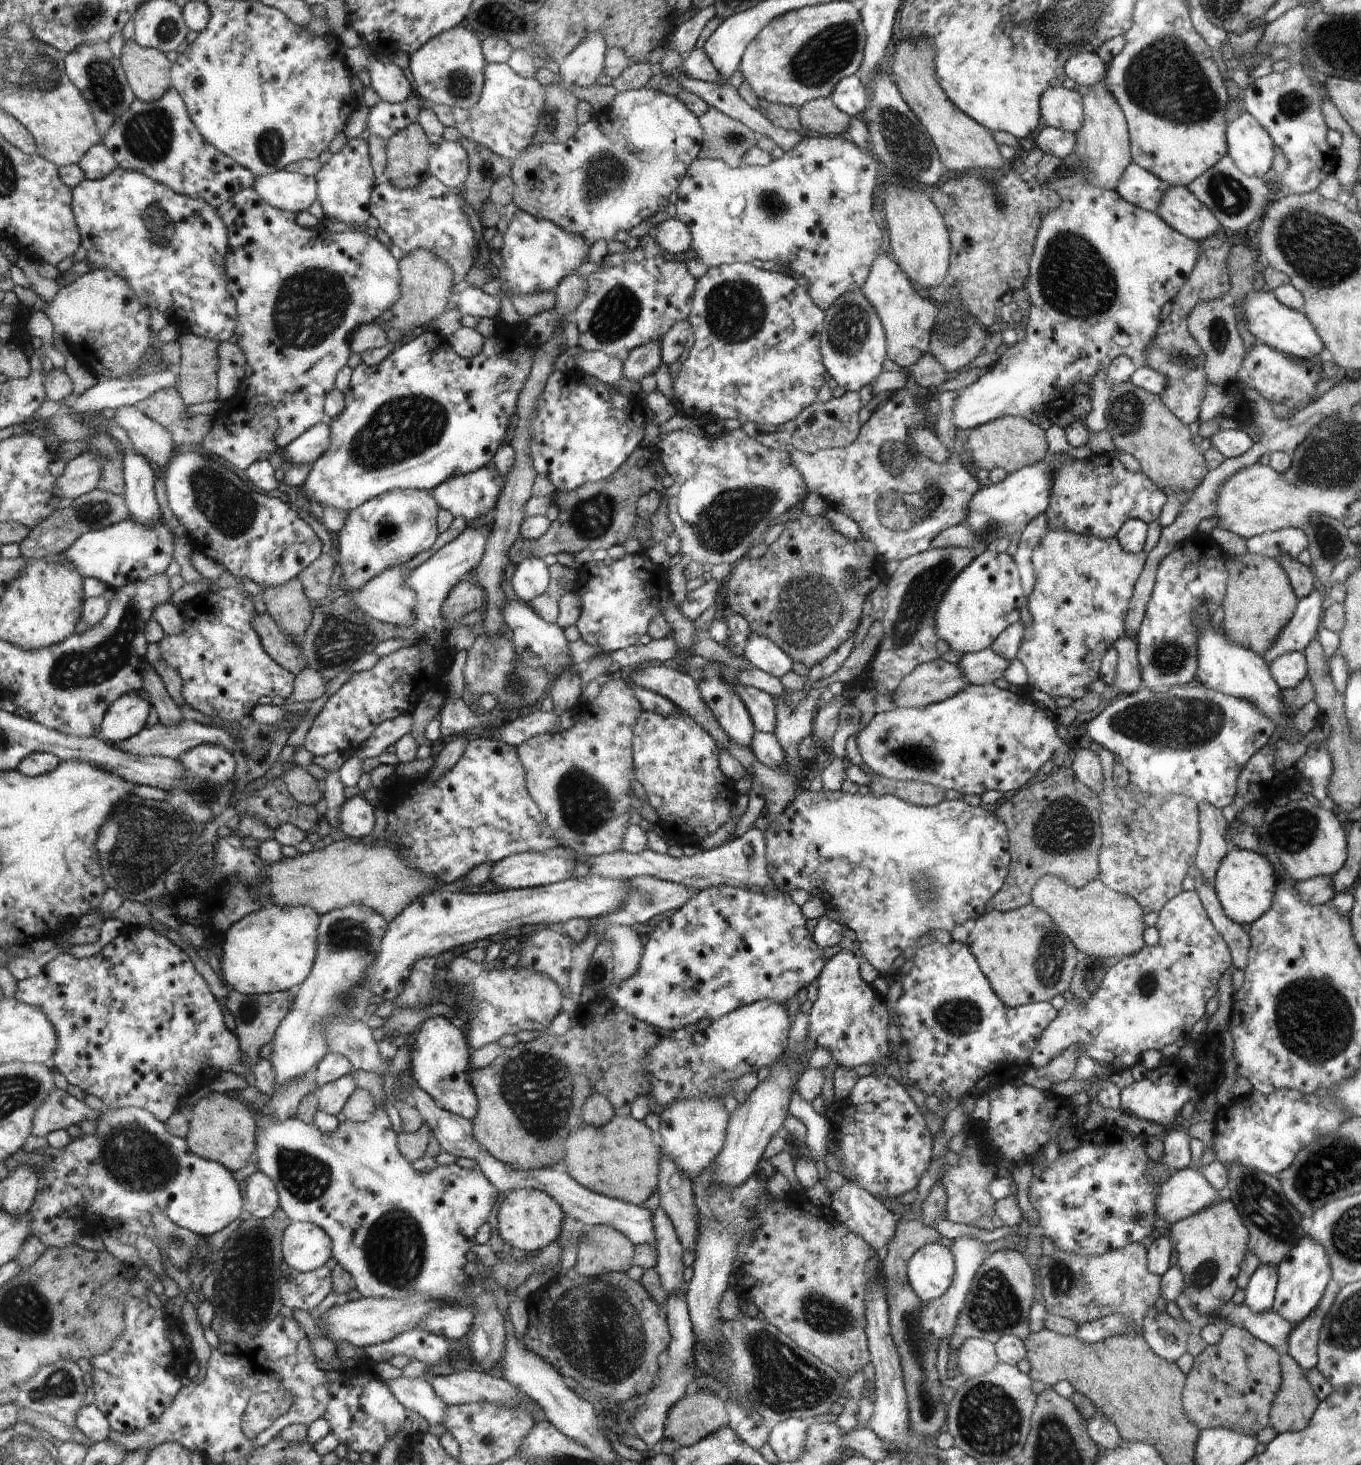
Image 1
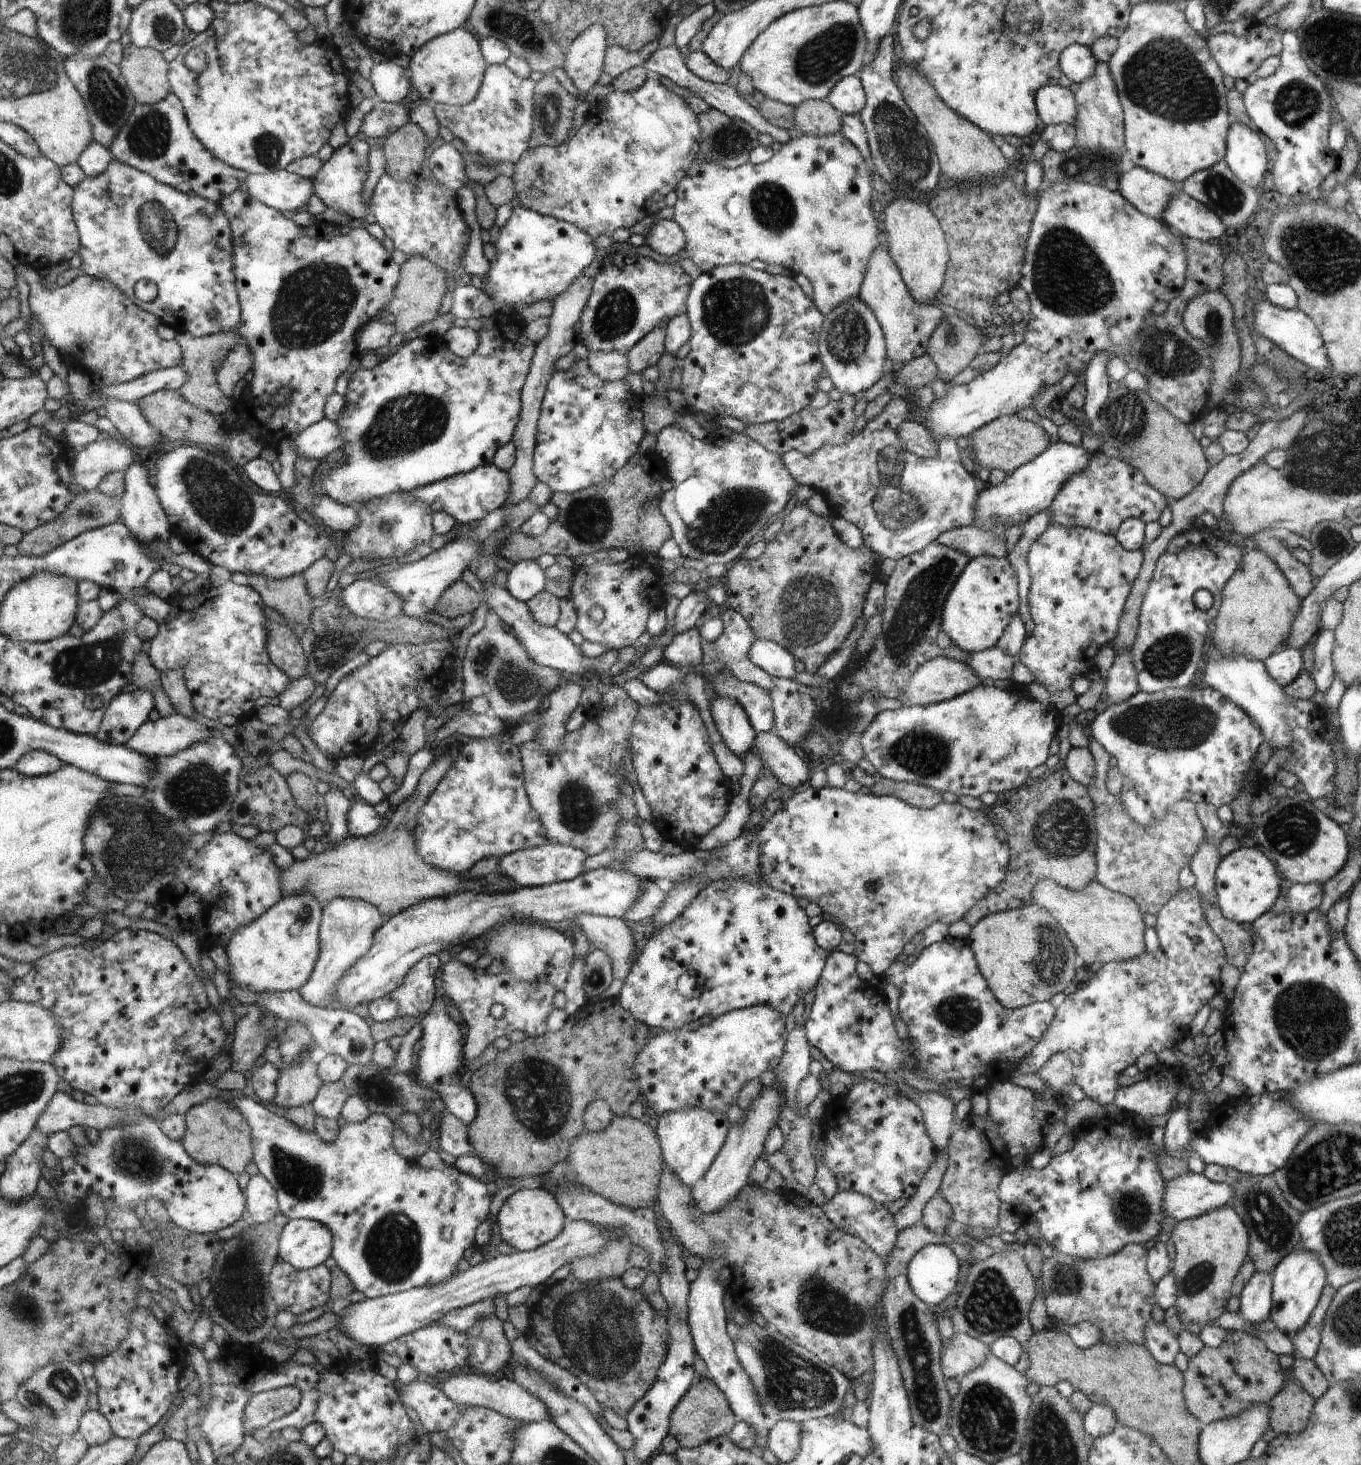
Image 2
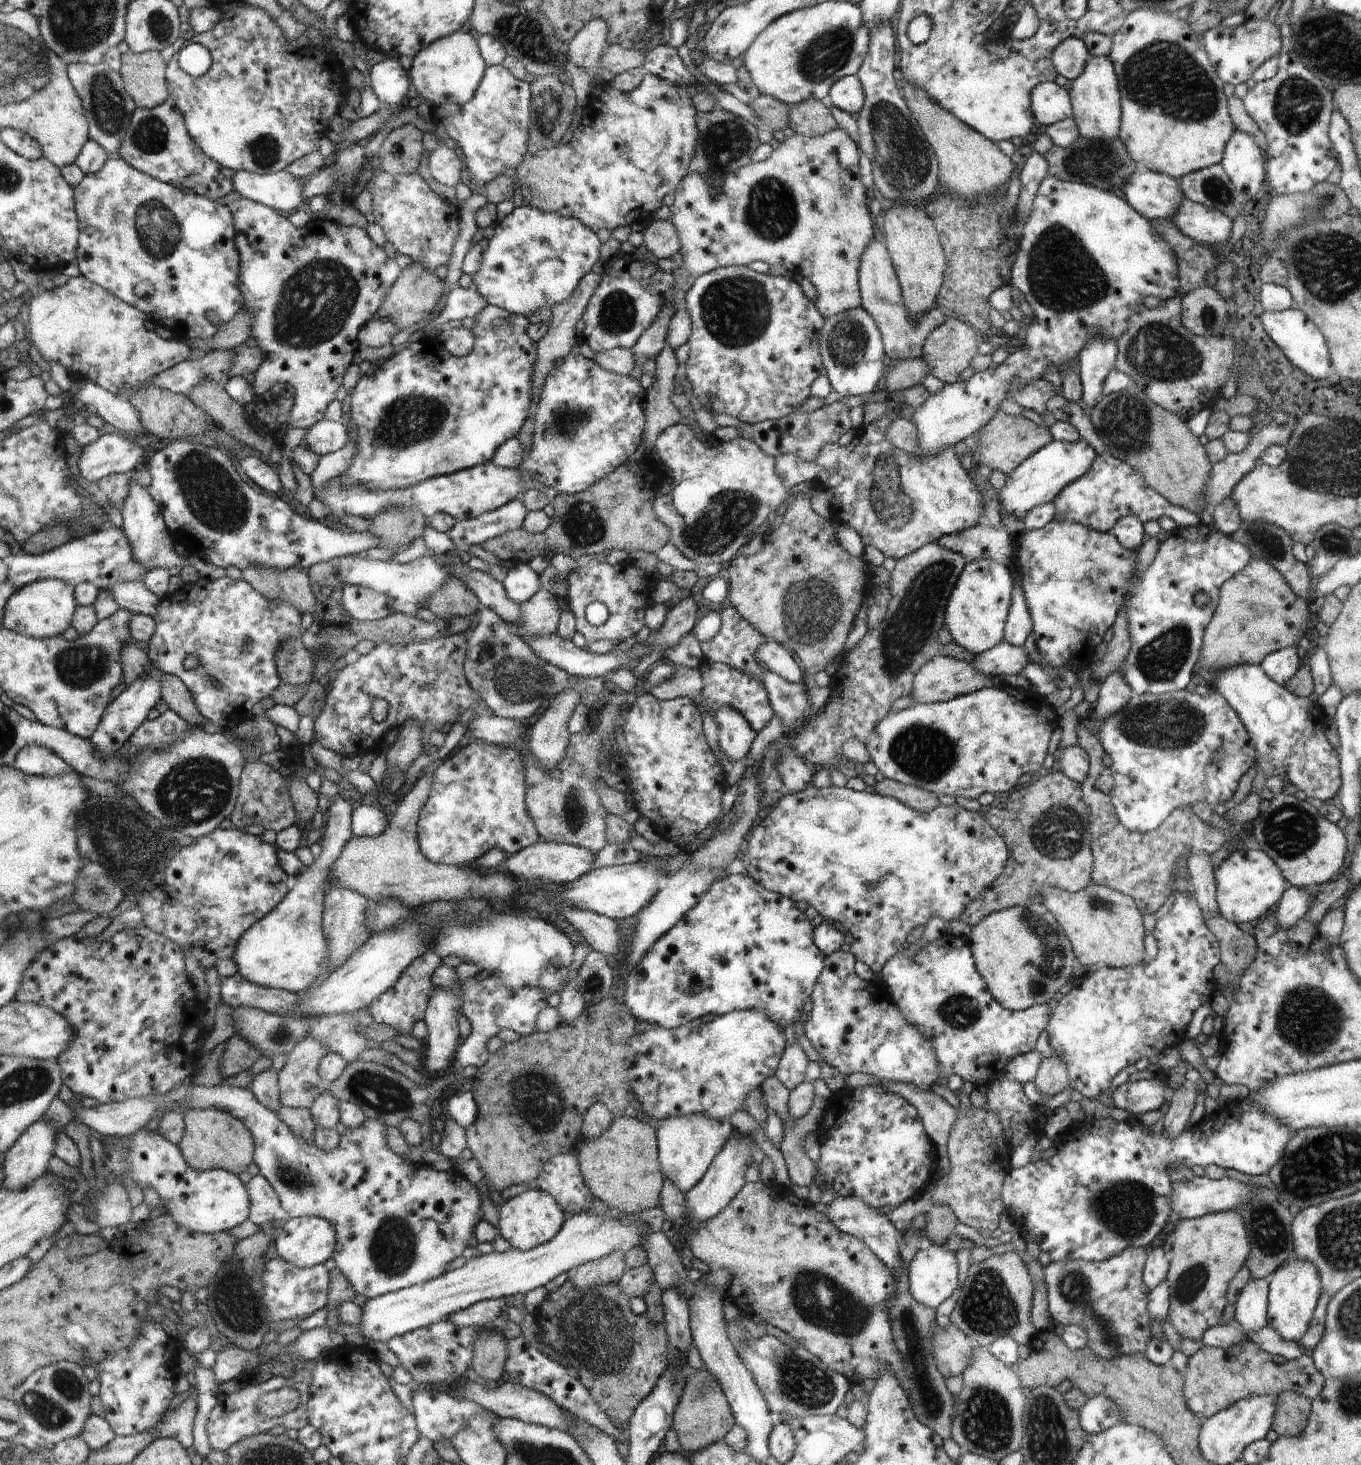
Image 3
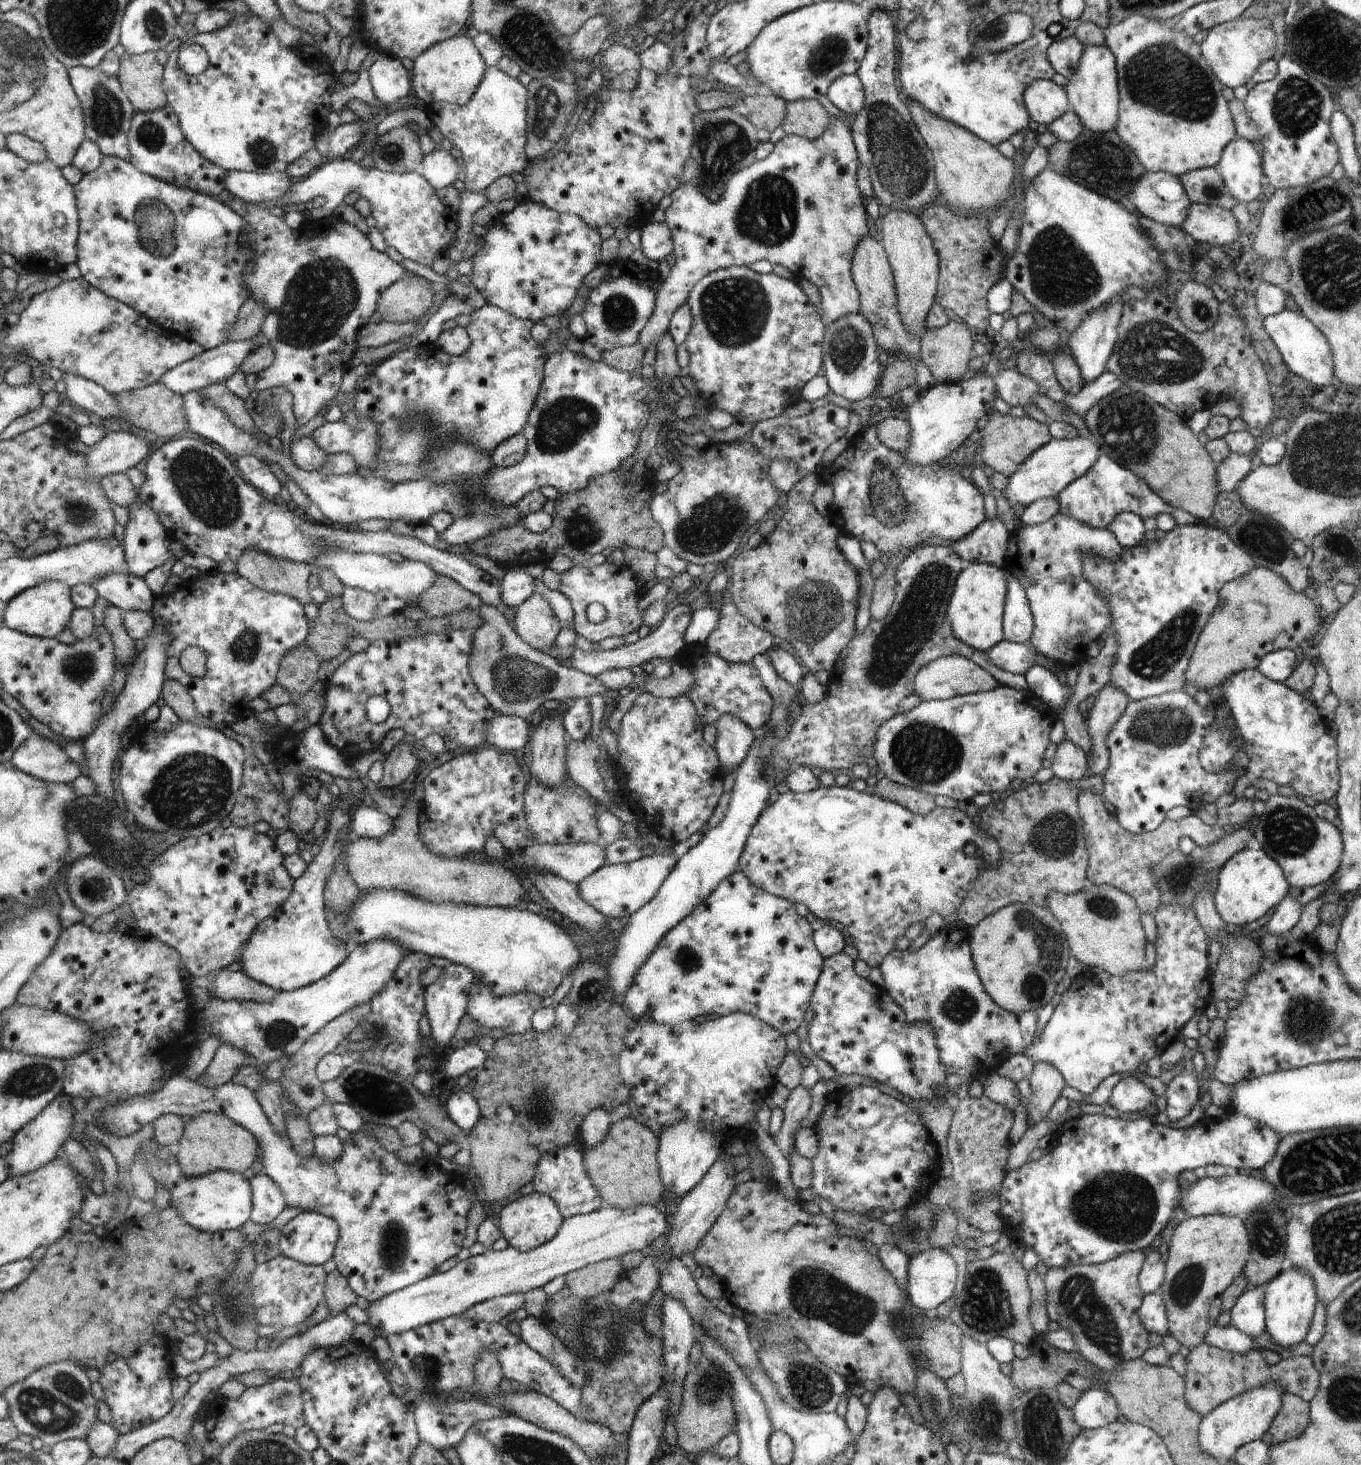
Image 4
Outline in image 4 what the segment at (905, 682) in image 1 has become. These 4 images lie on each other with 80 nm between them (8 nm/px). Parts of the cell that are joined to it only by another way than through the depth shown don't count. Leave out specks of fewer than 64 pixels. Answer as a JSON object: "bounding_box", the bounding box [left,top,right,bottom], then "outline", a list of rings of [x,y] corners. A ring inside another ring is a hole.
{"bounding_box":[916,655,998,701],"outline":[[[950,655],[940,657],[928,666],[923,667],[916,679],[916,692],[922,701],[951,699],[958,695],[979,693],[994,690],[998,681],[987,671],[974,664],[967,657]]]}

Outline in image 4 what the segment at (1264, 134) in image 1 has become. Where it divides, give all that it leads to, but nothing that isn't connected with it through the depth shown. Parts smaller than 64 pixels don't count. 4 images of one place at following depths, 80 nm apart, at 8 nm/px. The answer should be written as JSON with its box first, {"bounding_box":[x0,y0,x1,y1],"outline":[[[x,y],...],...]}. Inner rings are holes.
{"bounding_box":[1218,136,1263,203],"outline":[[[1237,136],[1222,151],[1218,167],[1231,195],[1239,203],[1262,197],[1263,158],[1257,144]]]}

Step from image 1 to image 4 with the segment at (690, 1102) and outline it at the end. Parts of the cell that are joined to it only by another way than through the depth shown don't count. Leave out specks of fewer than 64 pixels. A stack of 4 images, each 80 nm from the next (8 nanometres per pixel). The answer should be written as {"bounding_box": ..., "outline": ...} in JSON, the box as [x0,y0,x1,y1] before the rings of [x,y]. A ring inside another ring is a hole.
{"bounding_box":[659,1121,720,1196],"outline":[[[680,1121],[662,1128],[660,1134],[659,1169],[669,1193],[681,1196],[702,1182],[704,1175],[714,1166],[720,1154],[720,1142],[714,1132],[704,1130],[696,1121]]]}

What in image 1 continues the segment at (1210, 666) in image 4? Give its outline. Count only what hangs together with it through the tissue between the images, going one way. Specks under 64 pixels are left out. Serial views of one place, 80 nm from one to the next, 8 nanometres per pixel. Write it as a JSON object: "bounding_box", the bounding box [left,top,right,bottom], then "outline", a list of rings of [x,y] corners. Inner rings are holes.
{"bounding_box":[1222,553,1299,657],"outline":[[[1258,553],[1227,556],[1224,620],[1222,628],[1233,643],[1257,652],[1261,657],[1290,622],[1299,598],[1286,571],[1276,559]]]}

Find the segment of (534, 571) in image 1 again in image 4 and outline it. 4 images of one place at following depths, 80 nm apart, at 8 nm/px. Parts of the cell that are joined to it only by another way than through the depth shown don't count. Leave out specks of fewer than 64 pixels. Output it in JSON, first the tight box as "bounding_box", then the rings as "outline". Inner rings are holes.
{"bounding_box":[500,567,535,609],"outline":[[[508,567],[507,573],[500,581],[504,606],[516,609],[526,602],[535,592],[535,580],[524,568]]]}

